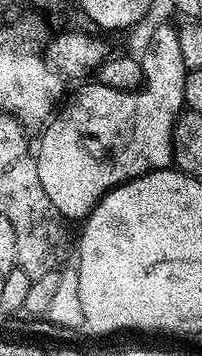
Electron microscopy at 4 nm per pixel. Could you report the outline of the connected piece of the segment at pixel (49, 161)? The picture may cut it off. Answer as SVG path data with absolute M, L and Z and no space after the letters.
M174 59L174 79L170 79L170 75L162 71L162 79L166 79L166 87L150 87L149 81L145 78L137 91L108 91L100 89L97 82L83 82L79 86L83 87L71 97L70 104L63 111L61 108L41 128L42 140L39 141L38 152L36 152L40 185L44 185L44 193L48 193L48 201L56 205L63 220L85 220L91 209L113 187L153 171L165 171L173 164L174 123L184 107L183 78L182 59Z

